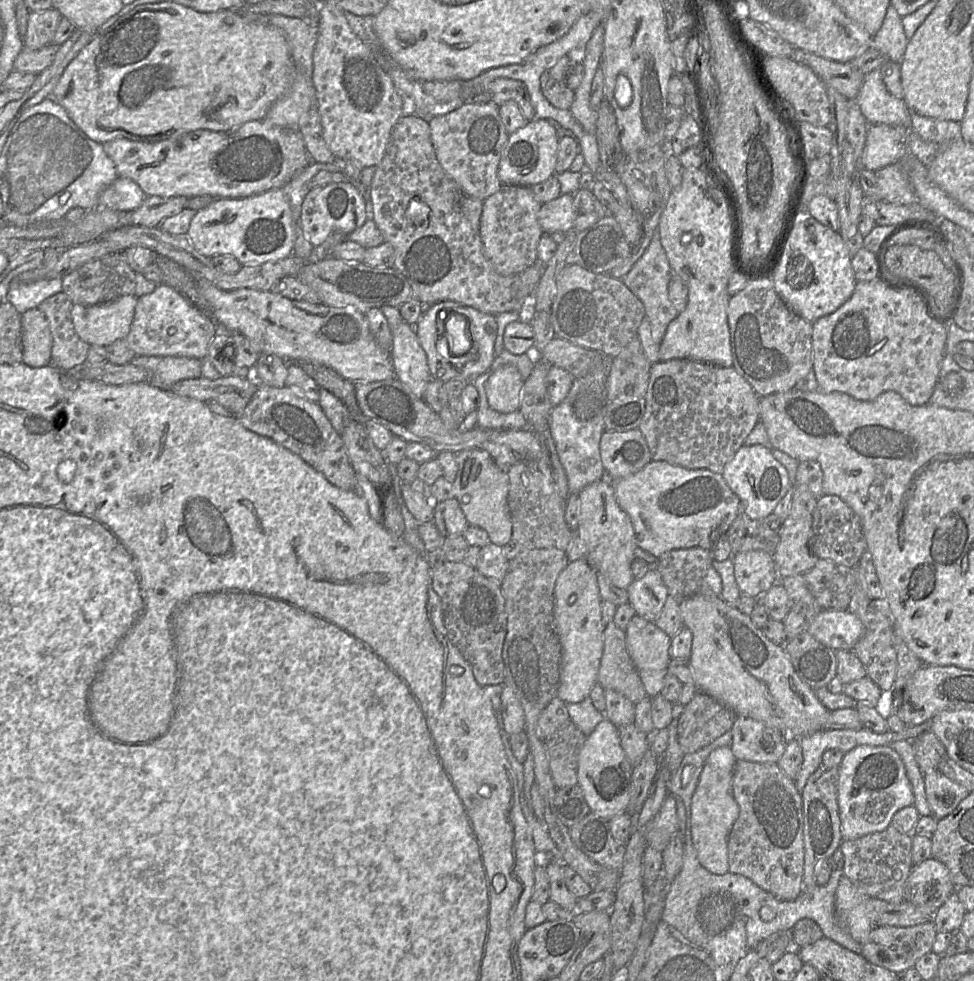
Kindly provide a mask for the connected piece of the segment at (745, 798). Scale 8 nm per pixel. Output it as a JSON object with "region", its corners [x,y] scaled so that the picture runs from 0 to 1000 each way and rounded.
{"region":[[[757,775],[752,804],[753,812],[759,822],[759,832],[747,853],[748,889],[769,895],[802,917],[816,917],[824,909],[825,892],[824,817],[816,796],[810,793],[798,778]]]}

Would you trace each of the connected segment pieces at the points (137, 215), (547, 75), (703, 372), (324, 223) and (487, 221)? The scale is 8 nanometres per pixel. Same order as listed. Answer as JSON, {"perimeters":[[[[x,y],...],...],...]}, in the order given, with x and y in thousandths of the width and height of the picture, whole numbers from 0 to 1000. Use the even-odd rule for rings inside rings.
{"perimeters":[[[[151,200],[145,210],[134,215],[131,230],[161,231],[168,223],[190,213],[193,203],[188,200],[174,202]]],[[[579,57],[554,78],[554,89],[560,100],[569,109],[579,112],[585,111],[589,103],[589,93],[579,85],[579,75],[585,63],[586,60]]],[[[708,366],[677,368],[669,371],[667,375],[667,385],[662,409],[662,420],[655,436],[664,451],[667,465],[670,470],[683,470],[690,474],[699,475],[704,478],[726,478],[733,482],[740,483],[744,473],[754,465],[758,458],[764,454],[765,448],[780,428],[779,407],[780,405],[775,401],[771,392],[760,381],[758,381],[752,373],[743,375]]],[[[340,186],[334,191],[319,193],[313,200],[307,220],[307,229],[316,246],[321,252],[325,252],[342,238],[357,240],[369,233],[376,223],[375,203],[367,190],[362,186]]],[[[515,188],[514,192],[496,205],[493,221],[493,242],[497,260],[514,280],[529,280],[552,267],[551,251],[559,239],[552,226],[556,208],[543,190]]]]}

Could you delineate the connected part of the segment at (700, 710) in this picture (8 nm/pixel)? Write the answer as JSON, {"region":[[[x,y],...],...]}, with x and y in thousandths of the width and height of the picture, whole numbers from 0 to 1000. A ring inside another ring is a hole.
{"region":[[[722,704],[702,719],[695,751],[702,769],[713,768],[752,743],[757,728]]]}

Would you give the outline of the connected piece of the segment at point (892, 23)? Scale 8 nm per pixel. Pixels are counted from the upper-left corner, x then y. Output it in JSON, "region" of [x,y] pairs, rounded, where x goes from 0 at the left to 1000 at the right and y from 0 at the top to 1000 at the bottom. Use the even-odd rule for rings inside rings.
{"region":[[[913,5],[907,23],[894,42],[897,49],[920,64],[925,64],[932,44],[925,18],[919,8]]]}

